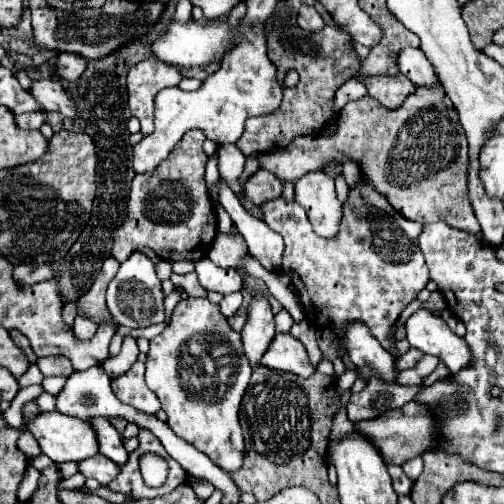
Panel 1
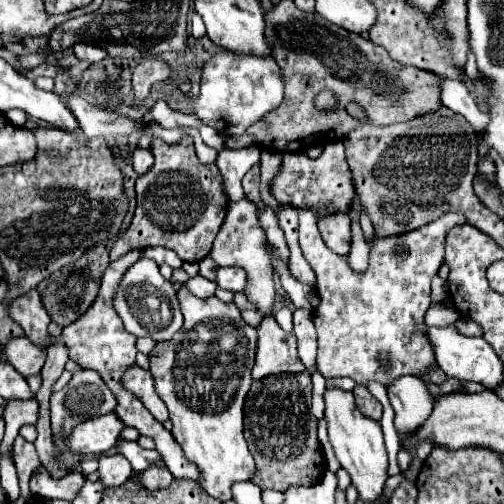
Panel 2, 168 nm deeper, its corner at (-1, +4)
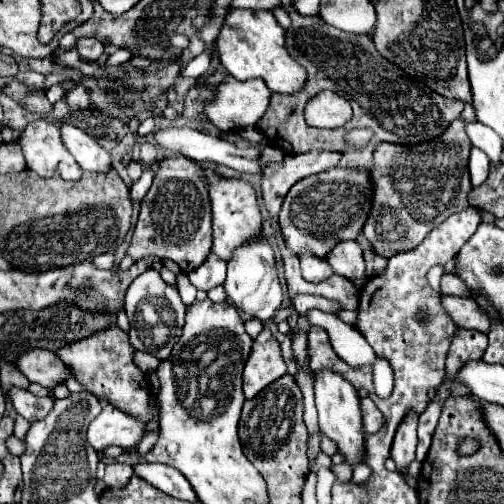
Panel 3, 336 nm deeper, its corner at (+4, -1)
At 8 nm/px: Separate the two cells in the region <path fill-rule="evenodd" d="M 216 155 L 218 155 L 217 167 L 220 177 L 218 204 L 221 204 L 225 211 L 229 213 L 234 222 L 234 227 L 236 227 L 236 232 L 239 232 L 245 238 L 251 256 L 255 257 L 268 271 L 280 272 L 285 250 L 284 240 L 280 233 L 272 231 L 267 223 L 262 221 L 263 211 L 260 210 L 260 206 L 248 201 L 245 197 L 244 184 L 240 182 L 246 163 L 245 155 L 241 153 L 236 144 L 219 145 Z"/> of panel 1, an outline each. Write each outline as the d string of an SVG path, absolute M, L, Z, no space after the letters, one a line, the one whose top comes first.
M236 144L219 145L216 155L218 155L217 167L220 179L227 182L227 185L239 199L245 211L262 219L263 211L260 210L259 205L247 200L244 194L244 184L240 182L246 163L245 155L241 153Z
M219 180L218 204L229 213L236 232L245 238L249 253L268 271L280 272L285 244L280 233L269 228L265 221L245 211L227 182Z

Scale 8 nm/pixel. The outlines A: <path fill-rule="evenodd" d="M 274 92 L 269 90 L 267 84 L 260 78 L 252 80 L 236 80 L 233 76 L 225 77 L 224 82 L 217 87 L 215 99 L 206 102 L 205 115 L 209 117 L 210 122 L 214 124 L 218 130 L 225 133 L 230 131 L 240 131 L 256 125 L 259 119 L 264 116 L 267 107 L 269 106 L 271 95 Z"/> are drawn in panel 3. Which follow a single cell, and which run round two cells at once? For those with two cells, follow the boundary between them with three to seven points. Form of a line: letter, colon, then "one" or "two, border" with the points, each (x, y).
A: one

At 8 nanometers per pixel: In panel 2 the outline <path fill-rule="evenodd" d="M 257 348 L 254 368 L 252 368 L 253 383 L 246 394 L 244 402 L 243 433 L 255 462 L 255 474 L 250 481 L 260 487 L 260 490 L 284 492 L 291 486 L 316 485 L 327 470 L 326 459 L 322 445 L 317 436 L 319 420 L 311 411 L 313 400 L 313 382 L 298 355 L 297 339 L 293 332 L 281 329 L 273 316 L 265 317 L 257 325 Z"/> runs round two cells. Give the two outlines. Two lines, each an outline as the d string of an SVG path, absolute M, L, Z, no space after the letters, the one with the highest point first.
M273 316L265 317L257 325L257 348L253 380L280 373L303 373L306 370L298 355L297 339L293 332L281 329Z
M308 370L303 373L280 373L253 380L244 402L243 433L255 462L255 474L250 481L260 490L284 492L291 486L316 485L327 470L322 445L317 436L319 420L311 411L313 382Z

